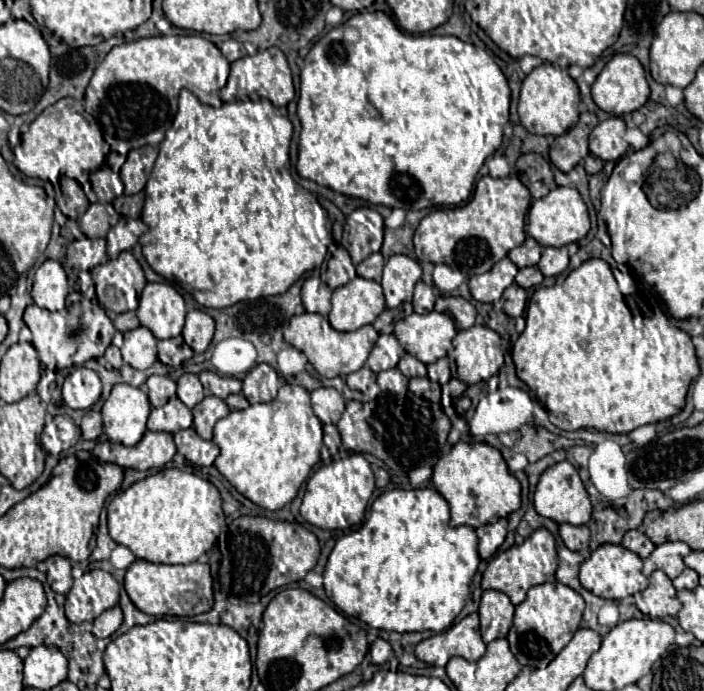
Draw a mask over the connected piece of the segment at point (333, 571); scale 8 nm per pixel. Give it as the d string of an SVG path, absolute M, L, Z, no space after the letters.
M434 487L392 489L374 499L366 521L358 529L336 541L324 569L324 589L340 611L370 627L398 633L444 631L462 611L478 563L476 531L468 525L450 525L450 505Z

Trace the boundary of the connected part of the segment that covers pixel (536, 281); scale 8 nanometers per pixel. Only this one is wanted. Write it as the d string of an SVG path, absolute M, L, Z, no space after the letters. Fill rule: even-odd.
M524 267L524 269L520 269L518 275L516 275L516 283L518 283L520 287L524 287L524 289L534 287L534 285L540 285L542 281L544 281L544 275L540 273L538 267Z

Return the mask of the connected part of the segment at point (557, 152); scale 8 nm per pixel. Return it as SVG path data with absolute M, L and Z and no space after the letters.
M582 113L580 121L566 131L564 135L556 137L556 141L550 145L550 159L560 171L570 171L574 169L586 155L588 151L588 133L596 127L598 117L594 113Z

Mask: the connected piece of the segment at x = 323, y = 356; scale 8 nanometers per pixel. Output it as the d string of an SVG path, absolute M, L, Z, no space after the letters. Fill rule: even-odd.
M302 313L302 315L294 315L288 321L288 327L284 329L284 339L290 345L294 345L298 351L302 351L322 377L346 377L354 371L358 371L366 363L376 339L378 339L378 333L372 325L364 325L350 333L336 331L336 329L332 329L332 325L328 323L326 317L322 317L318 313Z

